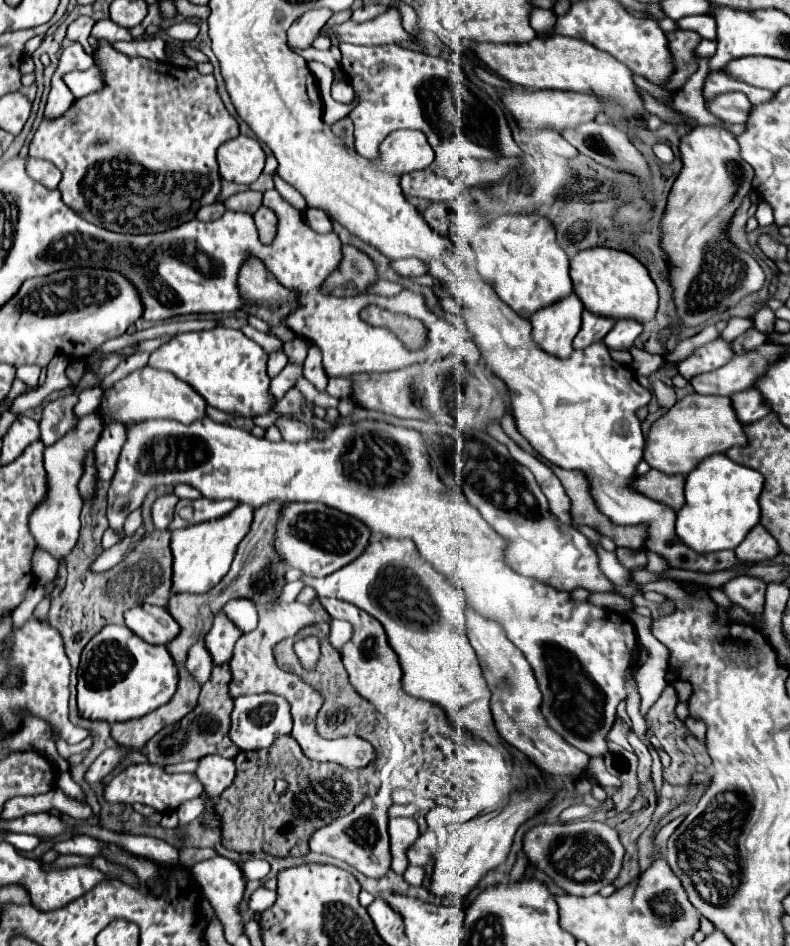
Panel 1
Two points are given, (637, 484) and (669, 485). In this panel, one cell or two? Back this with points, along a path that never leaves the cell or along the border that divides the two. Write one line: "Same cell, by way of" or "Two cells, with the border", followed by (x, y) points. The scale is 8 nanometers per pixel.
Same cell, by way of (653, 484)

